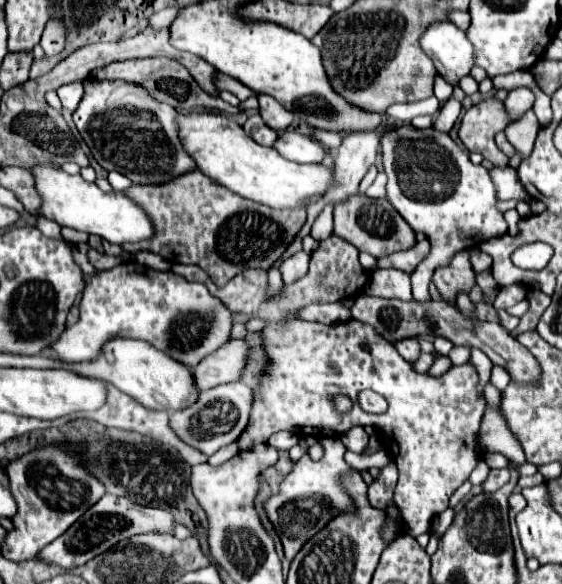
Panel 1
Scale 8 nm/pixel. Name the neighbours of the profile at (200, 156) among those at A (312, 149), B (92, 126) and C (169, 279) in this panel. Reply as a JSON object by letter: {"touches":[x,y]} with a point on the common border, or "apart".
{"A":{"touches":[293,160]},"B":{"touches":[180,142]},"C":"apart"}

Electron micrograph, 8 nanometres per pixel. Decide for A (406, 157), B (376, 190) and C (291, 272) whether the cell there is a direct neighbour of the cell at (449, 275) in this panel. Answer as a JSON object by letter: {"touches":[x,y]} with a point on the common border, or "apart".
{"A":{"touches":[449,264]},"B":"apart","C":"apart"}

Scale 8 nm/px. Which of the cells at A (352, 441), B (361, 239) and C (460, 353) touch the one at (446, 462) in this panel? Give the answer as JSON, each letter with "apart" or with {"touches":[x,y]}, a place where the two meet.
{"A":{"touches":[352,426]},"B":{"touches":[347,242]},"C":{"touches":[460,364]}}

